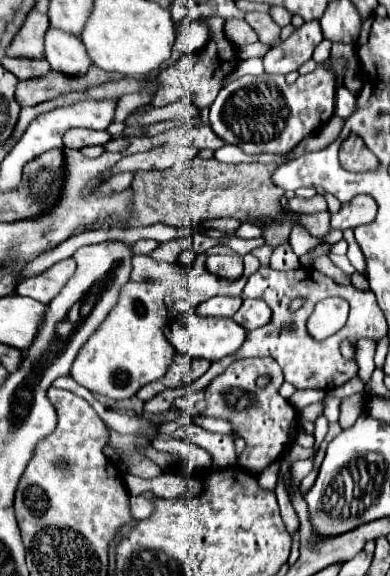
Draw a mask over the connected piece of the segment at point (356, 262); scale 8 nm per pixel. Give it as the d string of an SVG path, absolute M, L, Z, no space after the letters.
M345 229L345 231L343 231L343 235L345 235L347 243L349 243L347 257L349 257L351 265L353 265L353 267L355 267L359 273L365 273L365 261L363 261L363 253L361 253L361 249L359 249L359 245L357 245L355 237L353 237L353 229Z

